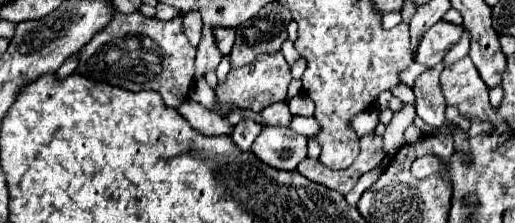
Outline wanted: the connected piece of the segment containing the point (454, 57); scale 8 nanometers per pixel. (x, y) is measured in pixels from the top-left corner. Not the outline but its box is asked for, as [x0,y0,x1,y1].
[443,27,471,63]

